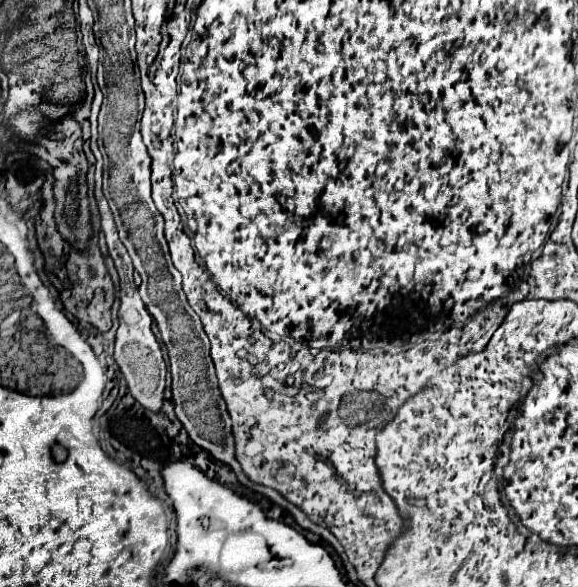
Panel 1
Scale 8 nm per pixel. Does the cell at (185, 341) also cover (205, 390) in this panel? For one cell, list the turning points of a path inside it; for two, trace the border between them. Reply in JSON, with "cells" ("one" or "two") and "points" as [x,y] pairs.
{"cells":"one","points":[[194,366]]}

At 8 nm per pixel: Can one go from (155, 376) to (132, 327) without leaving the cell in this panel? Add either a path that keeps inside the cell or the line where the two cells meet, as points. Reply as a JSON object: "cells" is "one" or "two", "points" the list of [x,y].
{"cells":"one","points":[[152,371]]}

